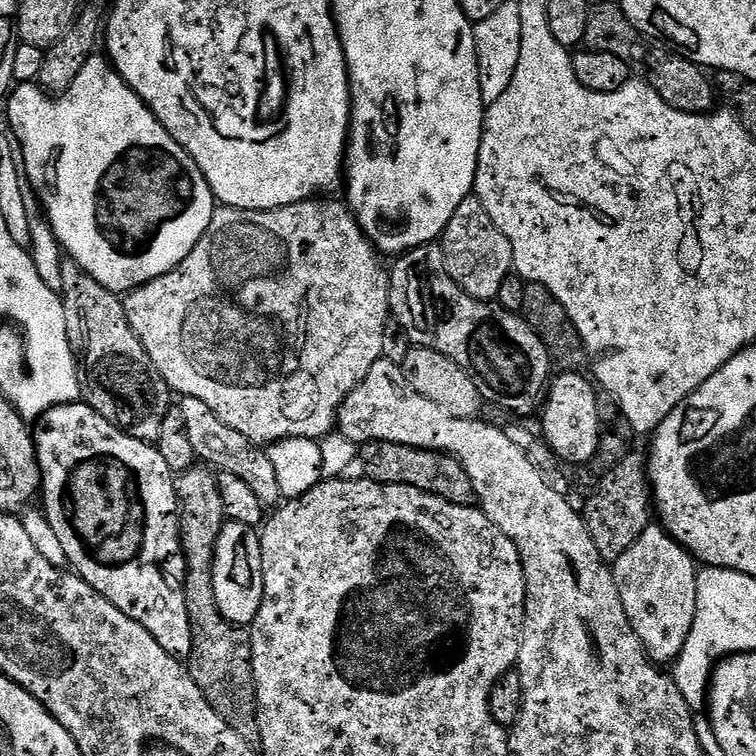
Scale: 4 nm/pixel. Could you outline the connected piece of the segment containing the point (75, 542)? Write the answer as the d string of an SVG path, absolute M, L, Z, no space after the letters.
M83 402L59 404L51 408L49 412L45 412L35 425L34 439L36 441L36 461L40 467L42 500L44 496L42 511L47 516L50 526L54 526L54 534L58 534L58 538L62 542L62 550L66 550L66 558L71 571L81 576L95 592L105 596L111 604L118 606L118 610L122 610L122 614L126 614L126 618L134 618L134 622L138 622L138 626L150 630L150 634L156 639L158 646L162 646L162 650L166 650L181 662L187 661L188 655L192 652L192 631L184 593L186 562L184 561L184 551L180 545L180 500L176 496L176 476L170 470L170 466L166 466L155 443L128 436L118 426L114 426L106 418L102 418L102 414L98 414Z

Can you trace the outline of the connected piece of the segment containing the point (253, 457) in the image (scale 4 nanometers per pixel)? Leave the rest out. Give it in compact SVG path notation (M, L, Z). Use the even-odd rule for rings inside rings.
M183 397L178 406L182 410L182 418L186 418L186 430L190 433L190 442L194 445L197 457L205 465L242 478L249 484L250 490L254 490L258 502L262 502L265 506L276 506L281 503L282 497L278 490L274 465L270 463L267 451L261 445L251 444L246 438L242 438L238 430L226 426L226 422L222 422L222 418L218 418L218 414L214 414L214 410L206 406L206 402L198 402L198 398Z

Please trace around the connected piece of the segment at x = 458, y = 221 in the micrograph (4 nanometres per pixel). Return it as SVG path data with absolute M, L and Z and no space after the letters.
M475 194L465 198L462 206L454 210L454 218L450 218L438 243L444 255L444 268L470 298L495 301L508 275L513 275L511 242L498 230Z

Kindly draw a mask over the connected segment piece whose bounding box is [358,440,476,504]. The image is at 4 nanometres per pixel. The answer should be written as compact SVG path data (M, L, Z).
M370 442L359 449L358 457L365 467L367 479L379 484L409 484L423 492L434 494L438 498L446 498L451 504L472 504L476 500L476 491L462 466L453 456L447 456L445 452L427 452L425 448L414 446L402 446L398 442Z

